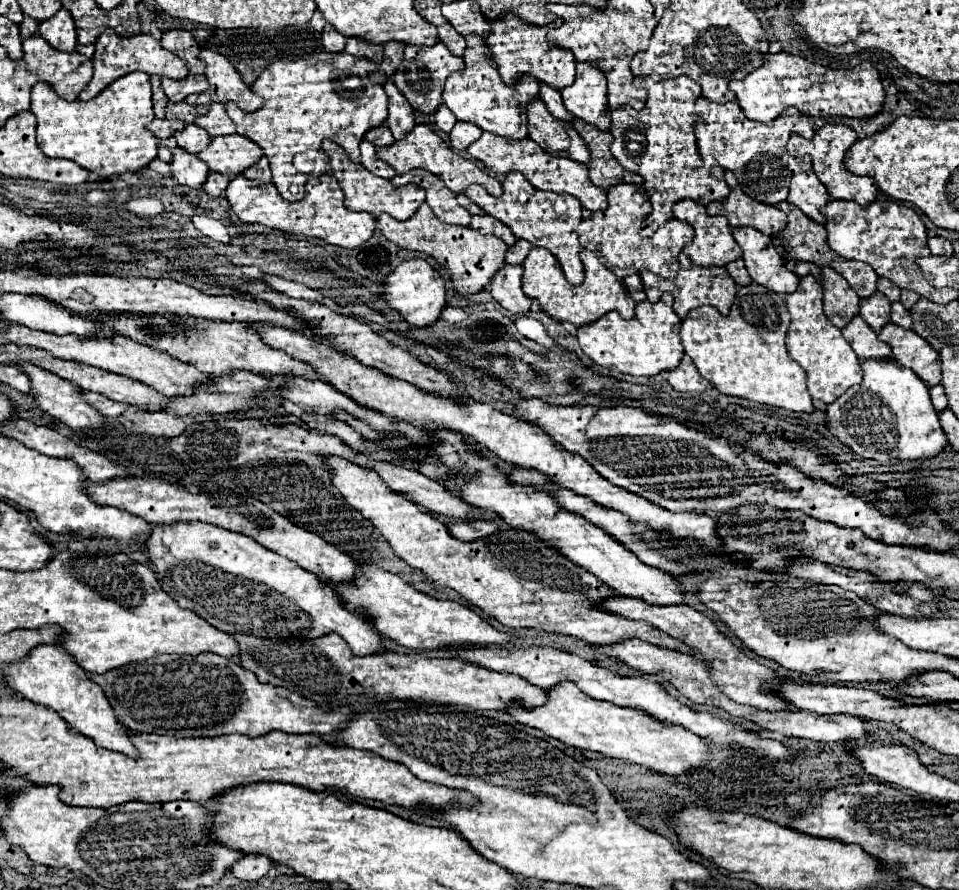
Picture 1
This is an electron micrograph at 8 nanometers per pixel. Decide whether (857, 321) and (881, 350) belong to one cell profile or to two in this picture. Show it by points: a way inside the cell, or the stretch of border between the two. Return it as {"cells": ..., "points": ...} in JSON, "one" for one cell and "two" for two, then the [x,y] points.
{"cells":"one","points":[[869,339]]}

